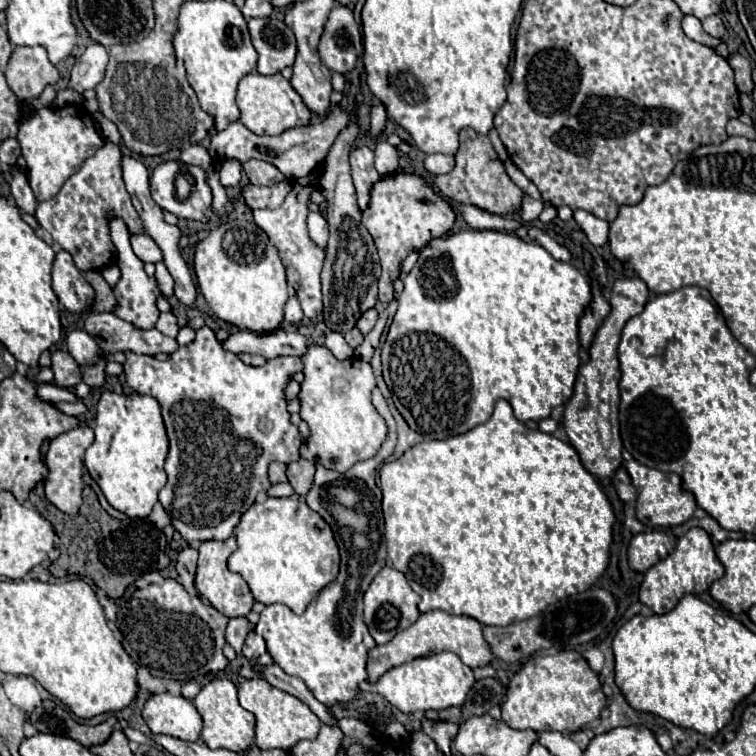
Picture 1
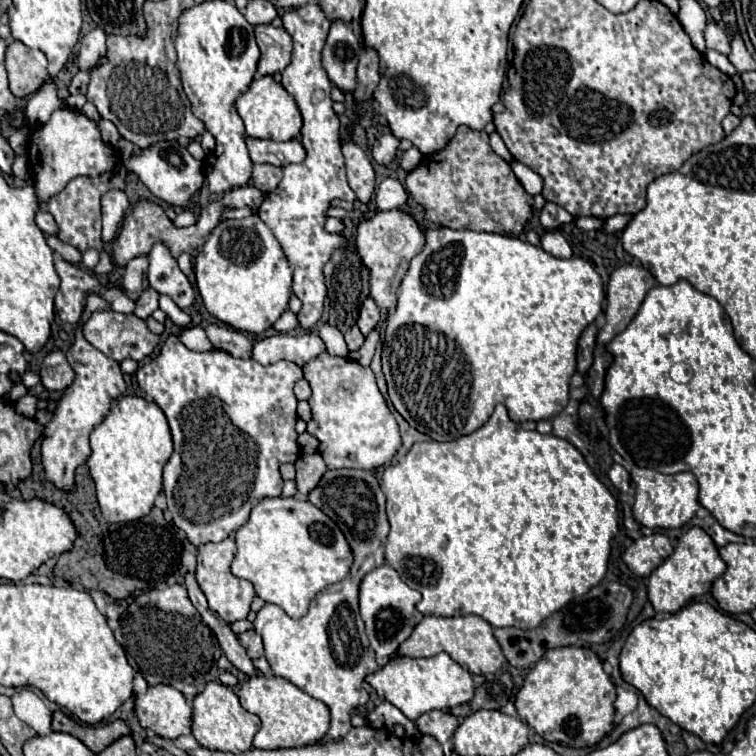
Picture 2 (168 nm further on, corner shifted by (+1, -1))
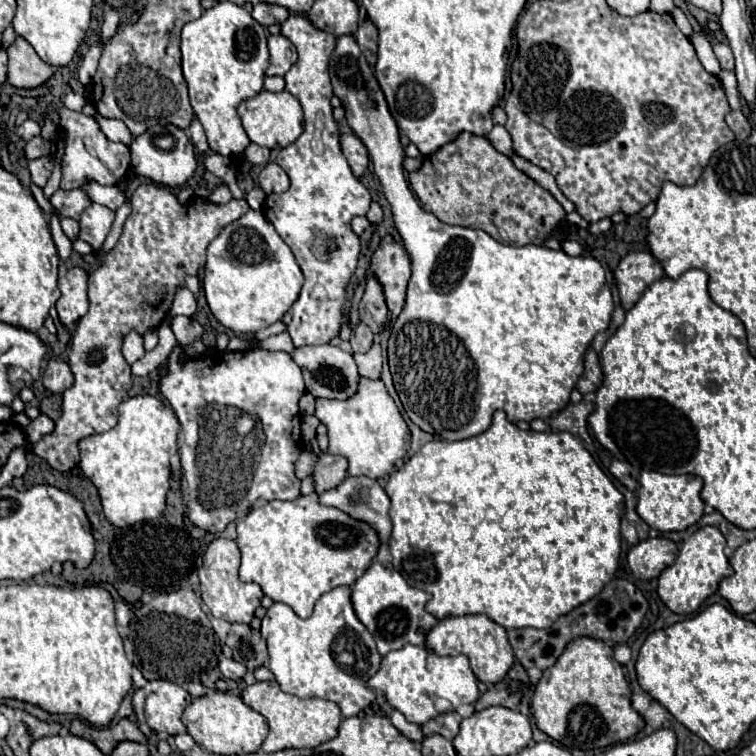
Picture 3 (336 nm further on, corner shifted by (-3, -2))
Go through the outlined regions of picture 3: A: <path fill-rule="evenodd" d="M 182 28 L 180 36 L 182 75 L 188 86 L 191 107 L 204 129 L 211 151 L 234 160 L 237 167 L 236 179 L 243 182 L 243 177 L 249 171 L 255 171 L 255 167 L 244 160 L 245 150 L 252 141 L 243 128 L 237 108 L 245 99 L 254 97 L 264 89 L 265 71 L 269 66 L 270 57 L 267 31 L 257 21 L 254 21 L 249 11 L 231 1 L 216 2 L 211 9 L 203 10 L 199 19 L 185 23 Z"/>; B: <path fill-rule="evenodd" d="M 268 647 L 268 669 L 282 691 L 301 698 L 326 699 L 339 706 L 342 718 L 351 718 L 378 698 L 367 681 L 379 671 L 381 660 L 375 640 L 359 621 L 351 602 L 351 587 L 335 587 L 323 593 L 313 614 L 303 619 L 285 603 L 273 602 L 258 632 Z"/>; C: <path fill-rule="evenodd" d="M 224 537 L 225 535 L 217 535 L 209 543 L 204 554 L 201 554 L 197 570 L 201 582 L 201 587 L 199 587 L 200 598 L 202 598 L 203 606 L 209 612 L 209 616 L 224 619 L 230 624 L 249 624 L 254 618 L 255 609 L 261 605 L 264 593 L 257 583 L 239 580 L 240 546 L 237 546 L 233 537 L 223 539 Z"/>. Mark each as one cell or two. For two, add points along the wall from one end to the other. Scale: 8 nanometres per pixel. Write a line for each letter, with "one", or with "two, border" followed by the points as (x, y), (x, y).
A: one
B: one
C: one

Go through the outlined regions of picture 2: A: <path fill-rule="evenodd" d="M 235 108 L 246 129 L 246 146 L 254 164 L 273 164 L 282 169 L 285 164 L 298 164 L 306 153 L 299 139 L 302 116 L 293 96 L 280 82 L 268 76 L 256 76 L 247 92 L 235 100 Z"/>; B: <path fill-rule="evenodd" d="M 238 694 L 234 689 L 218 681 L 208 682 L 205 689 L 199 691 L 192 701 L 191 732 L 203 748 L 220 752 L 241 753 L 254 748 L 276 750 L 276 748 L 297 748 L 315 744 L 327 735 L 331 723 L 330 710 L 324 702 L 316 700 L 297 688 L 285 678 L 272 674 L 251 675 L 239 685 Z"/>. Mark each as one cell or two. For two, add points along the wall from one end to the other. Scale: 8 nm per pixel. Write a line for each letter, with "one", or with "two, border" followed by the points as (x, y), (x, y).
A: two, border (246, 137), (267, 138), (276, 141), (298, 138)
B: two, border (237, 694), (238, 701), (260, 720), (252, 740), (253, 746)

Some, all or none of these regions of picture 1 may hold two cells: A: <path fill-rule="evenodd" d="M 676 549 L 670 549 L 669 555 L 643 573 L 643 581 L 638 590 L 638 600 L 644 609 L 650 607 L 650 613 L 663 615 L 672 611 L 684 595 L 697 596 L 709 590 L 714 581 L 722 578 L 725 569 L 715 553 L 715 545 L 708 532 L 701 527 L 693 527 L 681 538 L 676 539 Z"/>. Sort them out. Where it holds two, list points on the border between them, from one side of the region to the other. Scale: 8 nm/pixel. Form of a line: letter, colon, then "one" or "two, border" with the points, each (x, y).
A: one

